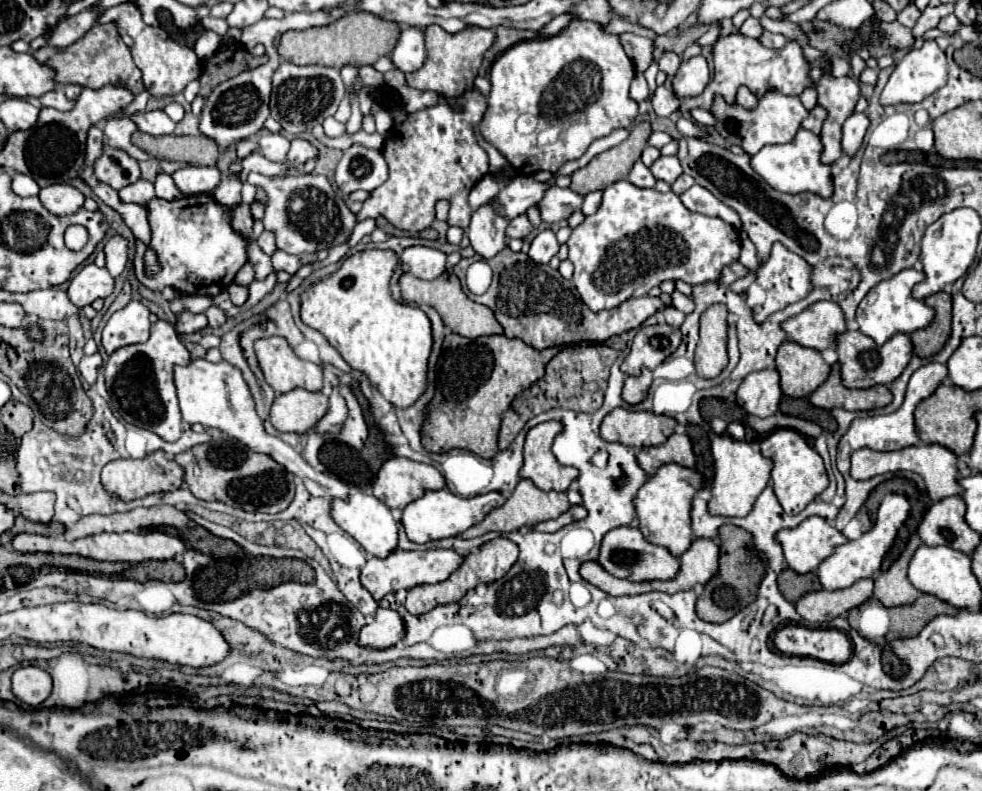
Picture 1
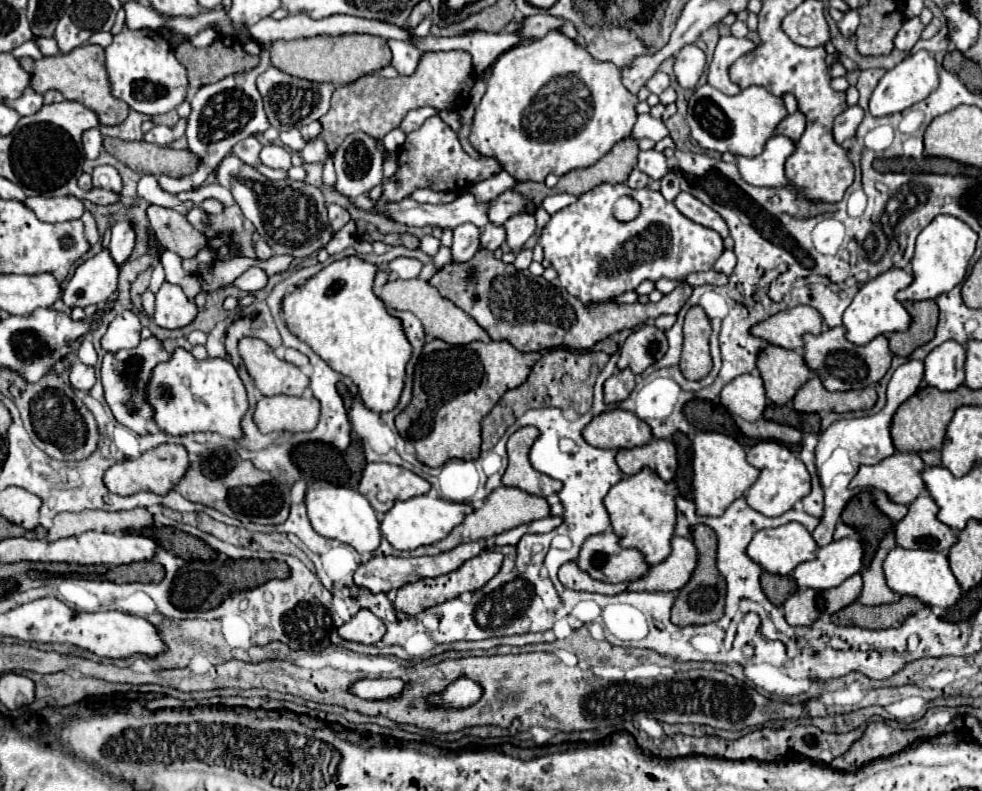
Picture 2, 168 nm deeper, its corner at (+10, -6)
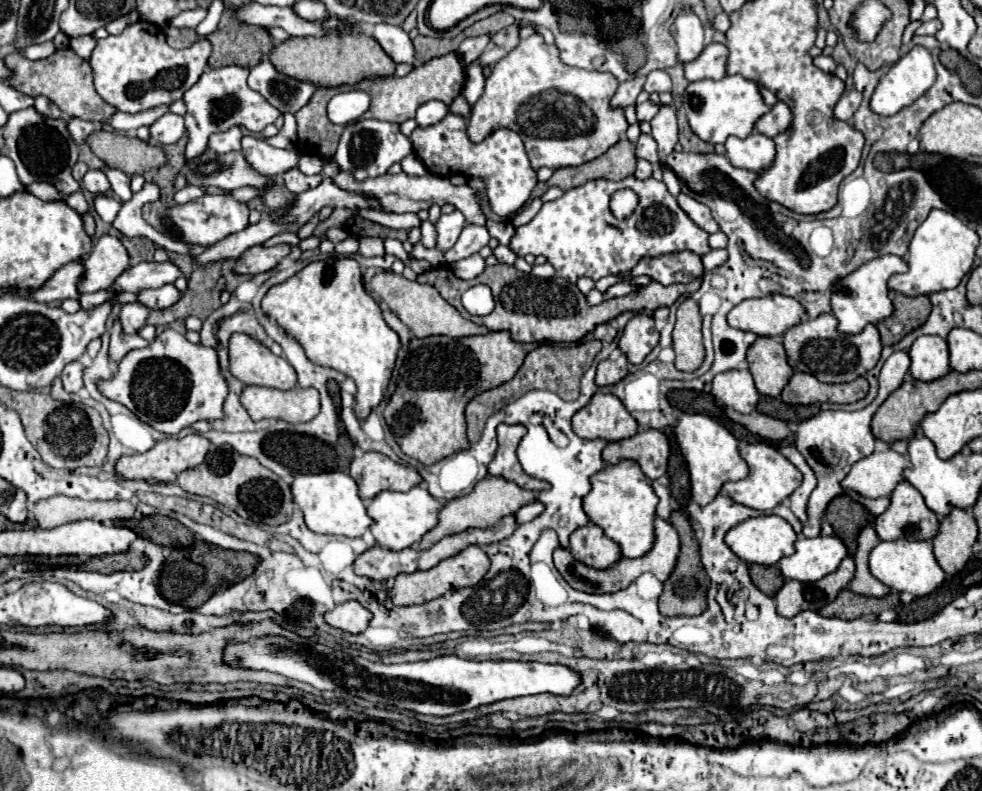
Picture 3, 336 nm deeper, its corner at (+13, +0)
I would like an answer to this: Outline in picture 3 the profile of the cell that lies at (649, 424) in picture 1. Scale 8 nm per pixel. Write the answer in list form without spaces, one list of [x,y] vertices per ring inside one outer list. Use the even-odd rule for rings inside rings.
[[[596,393],[590,403],[572,417],[572,429],[584,439],[620,441],[636,435],[638,423],[616,395]]]

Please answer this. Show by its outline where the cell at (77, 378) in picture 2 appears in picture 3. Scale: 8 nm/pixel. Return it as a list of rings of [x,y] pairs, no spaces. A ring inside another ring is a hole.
[[[72,361],[64,367],[62,371],[62,383],[64,389],[70,393],[78,393],[82,389],[82,375],[84,375],[84,365],[78,361]]]

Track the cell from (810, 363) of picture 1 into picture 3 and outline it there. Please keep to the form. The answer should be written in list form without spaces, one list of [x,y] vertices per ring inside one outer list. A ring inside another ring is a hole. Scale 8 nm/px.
[[[758,337],[750,345],[746,361],[750,363],[750,373],[760,395],[778,397],[782,389],[788,385],[790,377],[794,375],[784,345],[772,341],[770,337]]]

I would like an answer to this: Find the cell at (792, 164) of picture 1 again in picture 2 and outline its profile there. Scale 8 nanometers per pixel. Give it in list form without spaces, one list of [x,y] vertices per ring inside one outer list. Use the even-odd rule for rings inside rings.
[[[773,135],[765,147],[763,153],[757,157],[737,157],[737,167],[741,177],[757,187],[785,187],[785,159],[793,153],[795,143],[783,135]]]

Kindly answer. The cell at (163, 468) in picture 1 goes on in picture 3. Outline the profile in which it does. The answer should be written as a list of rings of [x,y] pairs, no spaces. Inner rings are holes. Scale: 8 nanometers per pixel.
[[[186,435],[182,439],[178,437],[168,437],[164,441],[158,441],[150,451],[140,453],[140,455],[128,455],[128,457],[120,457],[116,461],[116,475],[124,477],[124,479],[154,479],[158,483],[170,483],[174,481],[182,471],[192,469],[196,465],[200,465],[200,461],[204,461],[206,453],[208,453],[210,441],[204,439],[202,435]]]

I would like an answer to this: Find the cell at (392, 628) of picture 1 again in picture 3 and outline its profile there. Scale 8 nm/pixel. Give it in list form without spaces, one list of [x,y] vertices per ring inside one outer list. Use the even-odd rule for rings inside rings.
[[[346,601],[336,605],[336,609],[328,611],[324,619],[328,625],[336,629],[342,629],[348,633],[364,633],[368,623],[372,621],[372,613],[366,607],[362,607],[358,601]]]

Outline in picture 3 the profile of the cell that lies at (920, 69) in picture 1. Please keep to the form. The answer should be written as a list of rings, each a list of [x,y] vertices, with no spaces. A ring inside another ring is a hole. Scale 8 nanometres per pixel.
[[[916,45],[908,55],[900,57],[878,81],[872,101],[870,101],[870,109],[878,115],[894,115],[898,113],[902,107],[912,105],[920,95],[924,95],[932,83],[936,81],[936,69],[934,69],[934,61],[928,49]]]

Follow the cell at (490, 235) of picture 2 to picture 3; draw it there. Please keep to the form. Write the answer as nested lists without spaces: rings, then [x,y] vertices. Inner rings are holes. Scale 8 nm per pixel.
[[[466,225],[464,231],[460,233],[460,239],[456,241],[456,245],[448,251],[444,251],[444,259],[448,263],[456,263],[472,253],[478,253],[484,245],[488,245],[490,241],[490,233],[486,227],[480,225]]]

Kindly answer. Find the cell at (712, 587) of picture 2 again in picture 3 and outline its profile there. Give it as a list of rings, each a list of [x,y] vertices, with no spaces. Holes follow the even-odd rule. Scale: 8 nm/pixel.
[[[674,509],[670,523],[676,527],[678,535],[680,535],[680,557],[678,557],[678,565],[672,571],[672,575],[664,581],[664,591],[660,595],[660,613],[666,617],[676,617],[676,615],[702,615],[706,611],[706,597],[708,597],[708,587],[710,587],[710,579],[702,567],[700,561],[700,545],[696,541],[694,529],[690,525],[690,519],[686,513],[682,513],[680,509]]]

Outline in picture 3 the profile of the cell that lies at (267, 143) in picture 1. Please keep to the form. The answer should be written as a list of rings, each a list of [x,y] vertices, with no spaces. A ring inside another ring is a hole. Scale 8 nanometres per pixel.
[[[230,129],[228,133],[216,133],[216,137],[212,137],[212,141],[208,143],[208,149],[212,149],[214,153],[240,151],[242,149],[242,131]]]

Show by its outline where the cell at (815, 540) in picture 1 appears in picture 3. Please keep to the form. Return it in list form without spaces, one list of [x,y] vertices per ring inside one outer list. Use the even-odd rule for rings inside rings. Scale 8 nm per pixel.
[[[762,515],[762,517],[754,517],[748,521],[742,521],[740,525],[732,527],[726,533],[728,547],[746,563],[758,563],[758,565],[776,565],[782,557],[790,557],[796,549],[794,543],[798,541],[798,535],[794,533],[792,525],[788,521],[784,521],[782,517],[776,515]]]

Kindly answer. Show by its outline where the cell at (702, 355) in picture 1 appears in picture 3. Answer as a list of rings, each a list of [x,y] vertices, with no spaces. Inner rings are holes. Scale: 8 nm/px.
[[[684,299],[676,313],[674,327],[674,353],[676,353],[676,369],[680,371],[696,371],[704,361],[704,345],[702,345],[702,315],[698,311],[698,303],[694,299]]]

